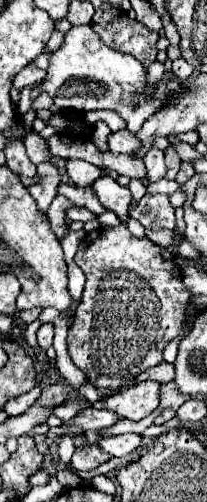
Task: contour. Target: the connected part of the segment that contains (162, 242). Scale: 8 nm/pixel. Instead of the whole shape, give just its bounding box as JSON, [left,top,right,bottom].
[147,229,173,247]

